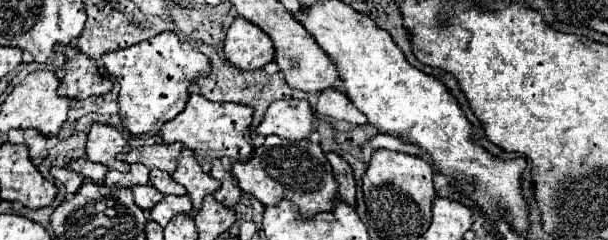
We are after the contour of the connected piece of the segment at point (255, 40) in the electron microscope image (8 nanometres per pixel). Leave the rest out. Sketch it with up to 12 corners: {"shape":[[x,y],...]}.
{"shape":[[236,17],[224,53],[236,69],[254,71],[274,59],[260,27]]}

